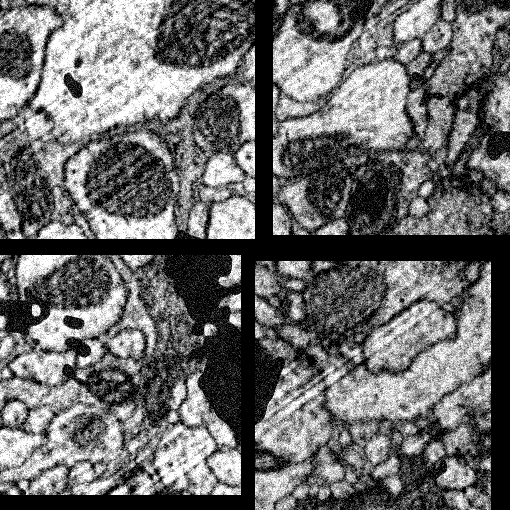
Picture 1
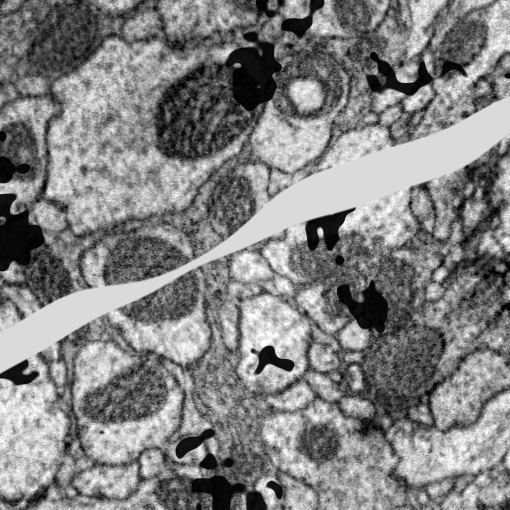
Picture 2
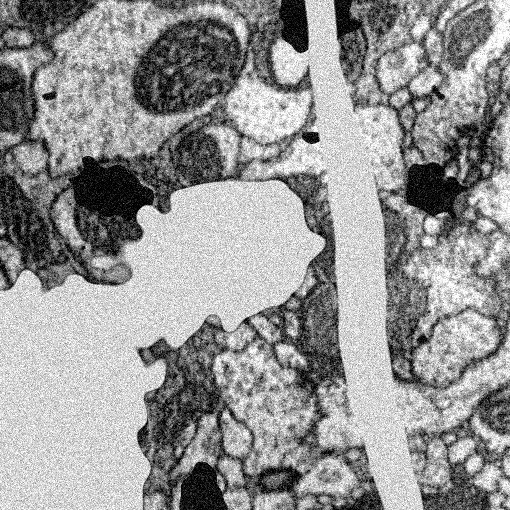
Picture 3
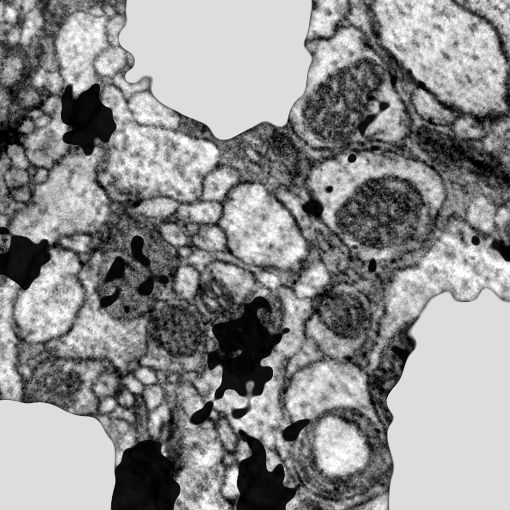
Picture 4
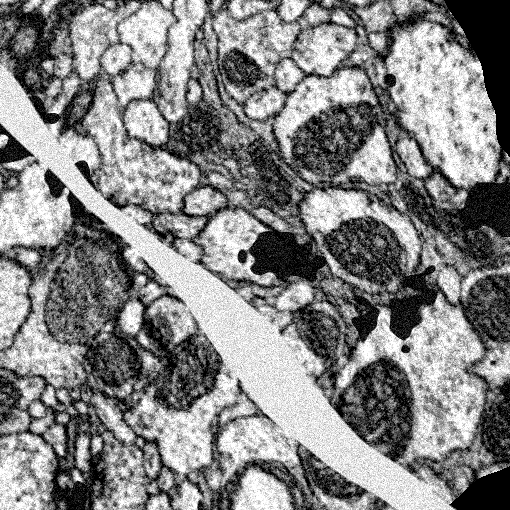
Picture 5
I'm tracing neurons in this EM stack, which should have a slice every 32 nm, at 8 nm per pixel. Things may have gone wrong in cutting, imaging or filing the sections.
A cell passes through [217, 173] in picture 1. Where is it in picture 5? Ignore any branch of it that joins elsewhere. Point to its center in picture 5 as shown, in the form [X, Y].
[298, 294]

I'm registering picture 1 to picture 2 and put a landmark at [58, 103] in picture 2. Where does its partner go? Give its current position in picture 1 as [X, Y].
[62, 12]

